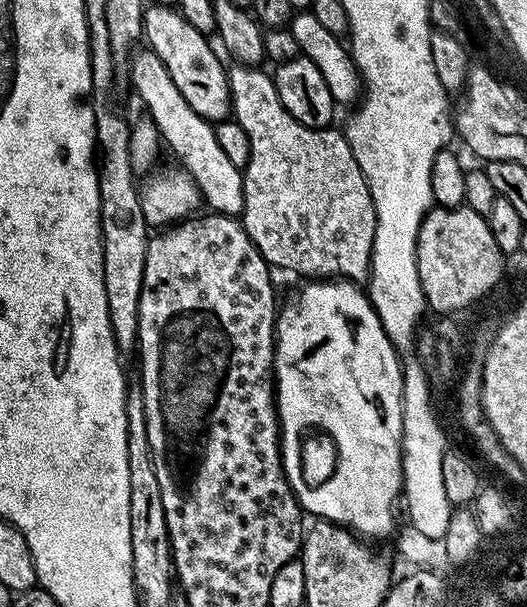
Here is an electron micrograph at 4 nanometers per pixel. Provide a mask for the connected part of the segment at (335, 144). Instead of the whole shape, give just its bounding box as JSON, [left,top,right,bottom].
[228,66,375,282]

